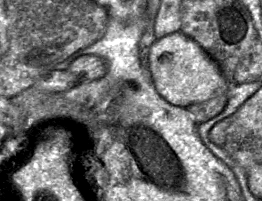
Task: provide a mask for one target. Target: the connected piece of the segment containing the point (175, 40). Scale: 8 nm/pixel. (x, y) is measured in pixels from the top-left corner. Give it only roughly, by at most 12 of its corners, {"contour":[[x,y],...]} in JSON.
{"contour":[[181,31],[156,39],[149,72],[188,108],[227,92],[216,61]]}

